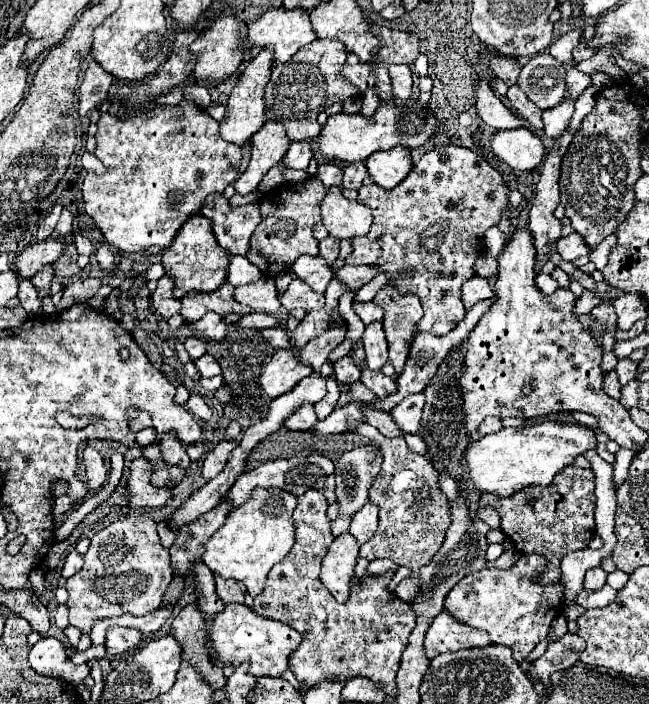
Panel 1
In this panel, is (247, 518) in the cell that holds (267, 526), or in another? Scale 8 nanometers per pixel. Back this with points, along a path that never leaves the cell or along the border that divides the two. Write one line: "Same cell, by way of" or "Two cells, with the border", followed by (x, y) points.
Same cell, by way of (259, 528)

